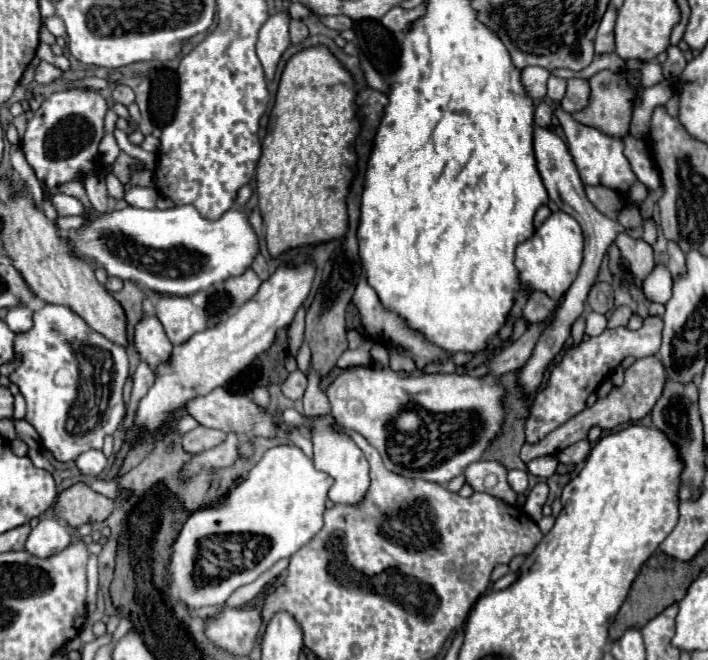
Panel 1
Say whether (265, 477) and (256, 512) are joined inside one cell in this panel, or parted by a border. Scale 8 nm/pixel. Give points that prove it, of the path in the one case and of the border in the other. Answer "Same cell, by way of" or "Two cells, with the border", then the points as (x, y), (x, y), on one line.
Same cell, by way of (268, 501)

